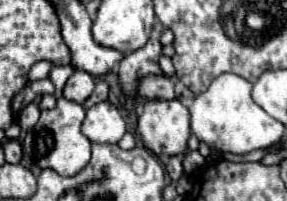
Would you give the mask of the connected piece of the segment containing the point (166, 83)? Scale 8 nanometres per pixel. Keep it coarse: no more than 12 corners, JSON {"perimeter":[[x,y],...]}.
{"perimeter":[[142,78],[138,92],[146,100],[178,98],[174,80]]}

